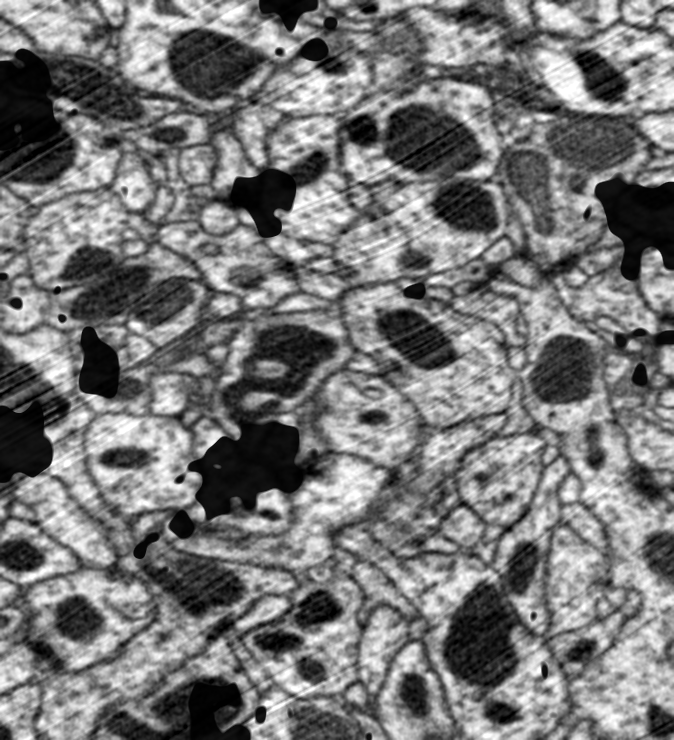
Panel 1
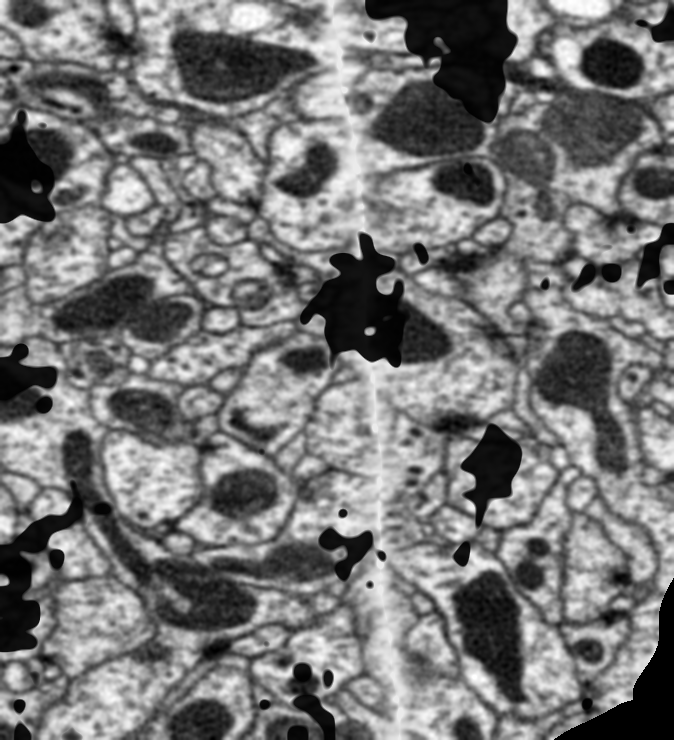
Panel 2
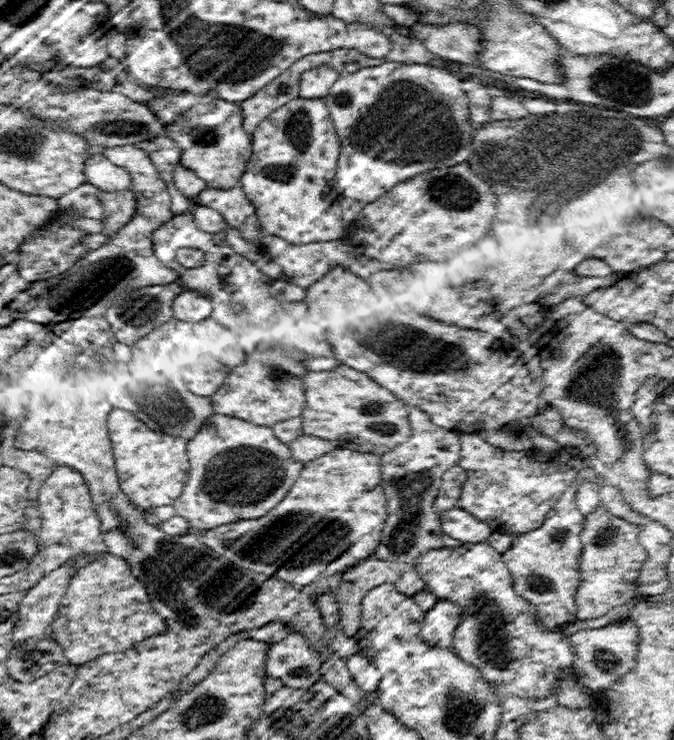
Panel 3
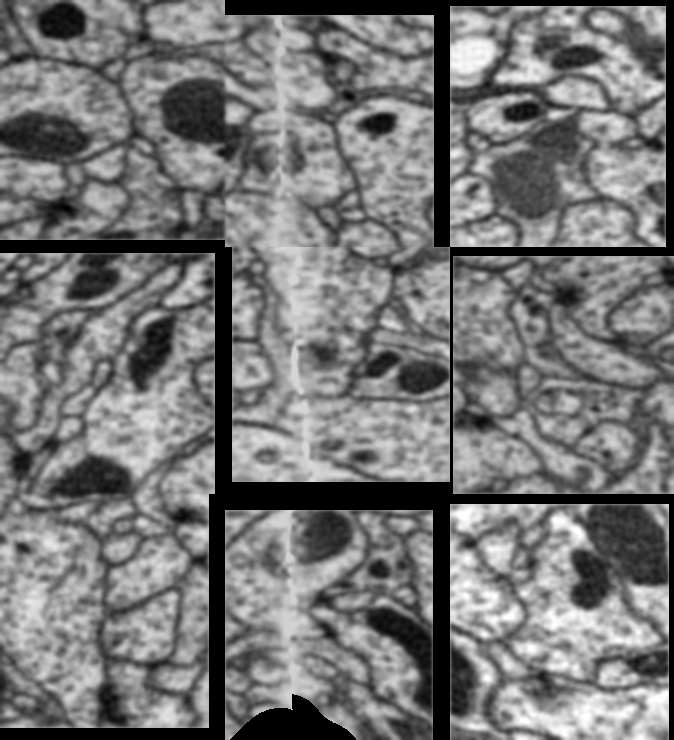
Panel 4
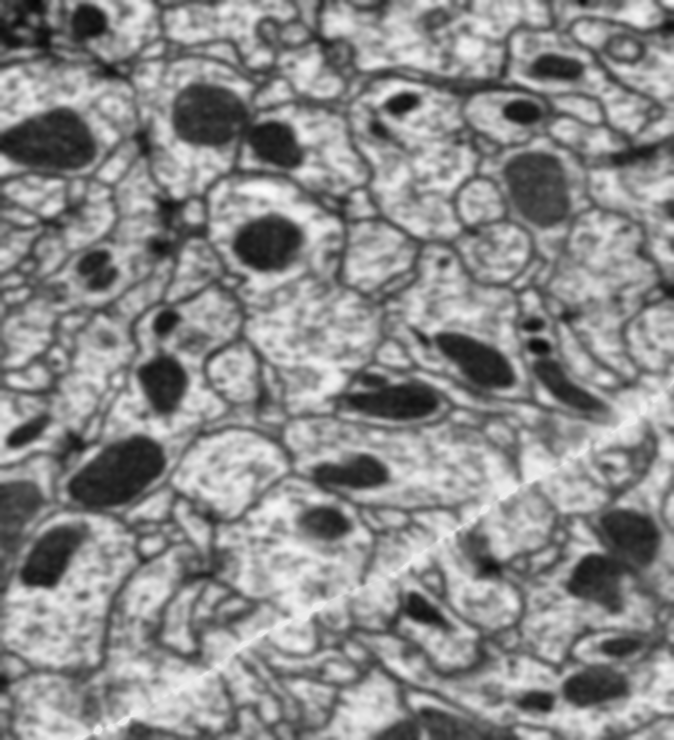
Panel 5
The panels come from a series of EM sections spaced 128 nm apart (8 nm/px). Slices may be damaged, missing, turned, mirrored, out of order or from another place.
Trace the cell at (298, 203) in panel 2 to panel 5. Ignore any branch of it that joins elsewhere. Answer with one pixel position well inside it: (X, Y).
(312, 144)

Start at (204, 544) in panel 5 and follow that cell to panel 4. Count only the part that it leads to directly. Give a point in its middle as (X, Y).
(147, 501)

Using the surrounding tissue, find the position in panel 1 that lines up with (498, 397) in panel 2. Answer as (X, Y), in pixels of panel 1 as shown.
(503, 399)

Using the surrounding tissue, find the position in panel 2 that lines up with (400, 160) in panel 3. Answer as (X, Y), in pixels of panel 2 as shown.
(428, 150)

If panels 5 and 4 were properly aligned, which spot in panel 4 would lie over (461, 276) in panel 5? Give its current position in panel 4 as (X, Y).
(458, 268)

